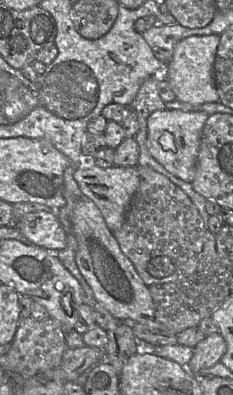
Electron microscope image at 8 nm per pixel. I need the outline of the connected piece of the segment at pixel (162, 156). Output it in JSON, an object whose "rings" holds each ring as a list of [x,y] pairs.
{"rings":[[[160,110],[147,120],[147,146],[151,156],[169,173],[192,183],[195,179],[203,128],[209,115],[203,111]]]}

